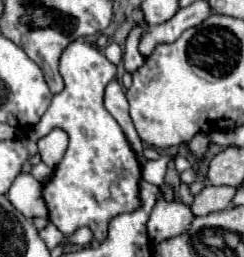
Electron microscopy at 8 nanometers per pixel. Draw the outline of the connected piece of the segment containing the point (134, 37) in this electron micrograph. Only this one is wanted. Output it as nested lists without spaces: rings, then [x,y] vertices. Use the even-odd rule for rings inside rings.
[[[143,21],[143,23],[135,25],[135,27],[129,31],[129,35],[127,35],[123,65],[125,65],[125,69],[127,69],[129,73],[137,71],[137,69],[145,63],[145,57],[139,53],[139,41],[141,41],[141,37],[143,37],[143,33],[145,33],[147,27],[149,27],[149,25]]]

